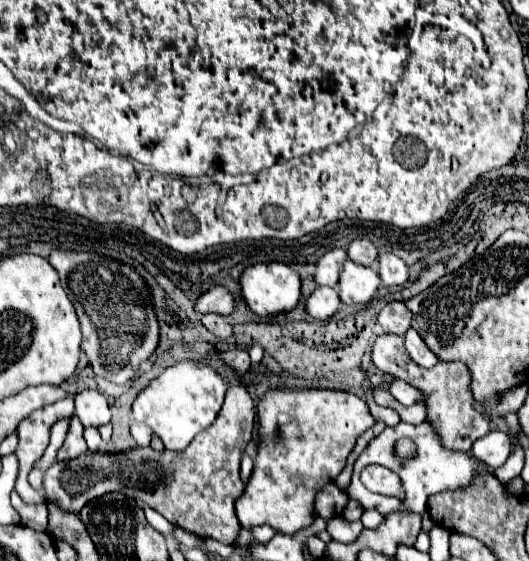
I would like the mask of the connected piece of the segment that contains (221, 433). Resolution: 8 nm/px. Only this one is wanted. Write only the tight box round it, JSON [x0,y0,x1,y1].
[44,383,254,545]

